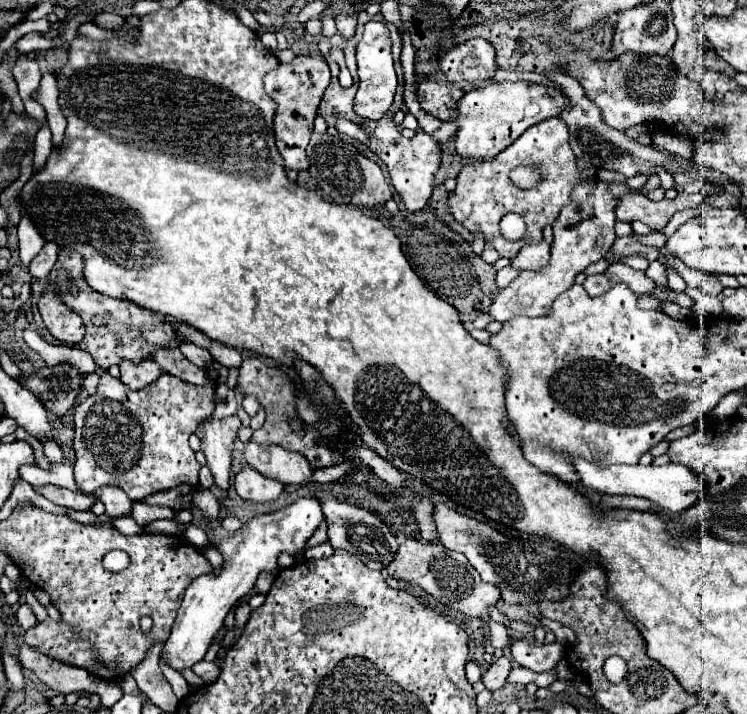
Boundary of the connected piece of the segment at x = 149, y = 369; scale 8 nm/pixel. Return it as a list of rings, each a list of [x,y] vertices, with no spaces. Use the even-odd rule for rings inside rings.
[[[125,360],[119,368],[121,368],[121,382],[129,390],[141,390],[141,388],[153,384],[165,372],[153,360],[145,360],[143,364],[131,364]]]

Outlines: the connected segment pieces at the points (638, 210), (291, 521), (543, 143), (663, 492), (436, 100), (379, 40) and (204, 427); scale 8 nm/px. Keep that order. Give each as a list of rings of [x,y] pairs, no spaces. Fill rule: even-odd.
[[[681,192],[675,200],[661,200],[661,202],[651,202],[643,194],[631,194],[619,200],[615,216],[625,220],[641,220],[651,230],[663,230],[675,212],[685,208],[695,208],[703,200],[705,200],[705,192],[697,192],[697,194]]]
[[[301,498],[279,512],[259,514],[251,518],[241,526],[239,532],[219,542],[215,548],[225,558],[223,568],[217,568],[211,574],[199,576],[191,582],[177,612],[171,636],[163,644],[159,660],[177,672],[183,672],[201,662],[213,638],[221,630],[231,606],[237,604],[255,586],[255,580],[261,572],[277,572],[277,556],[281,552],[301,556],[301,548],[307,544],[323,520],[325,516],[321,512],[321,504],[315,502],[315,498]]]
[[[551,118],[551,120],[545,120],[543,124],[529,128],[527,132],[523,132],[521,138],[517,138],[509,148],[505,148],[499,156],[495,156],[495,160],[491,160],[491,162],[479,160],[479,162],[463,166],[457,176],[455,190],[449,194],[447,206],[449,206],[449,214],[457,222],[461,222],[473,236],[481,234],[485,238],[485,244],[493,246],[501,256],[515,258],[523,246],[539,244],[543,240],[543,228],[551,226],[557,220],[559,208],[563,204],[567,204],[571,188],[577,182],[587,180],[589,176],[595,176],[595,170],[581,170],[575,164],[575,154],[569,146],[567,126],[563,124],[561,118]],[[513,164],[539,166],[541,182],[537,184],[537,188],[529,188],[529,190],[517,188],[509,178]],[[509,212],[517,212],[525,220],[527,232],[517,242],[505,240],[499,230],[501,218]]]
[[[575,460],[573,464],[575,464],[575,468],[581,476],[581,484],[585,488],[589,488],[593,492],[601,492],[601,494],[641,496],[641,498],[651,500],[659,508],[669,510],[671,514],[685,512],[687,508],[695,506],[699,500],[703,500],[703,496],[707,494],[707,482],[683,464],[665,464],[665,466],[653,466],[653,464],[651,466],[643,466],[643,464],[623,466],[623,464],[615,464],[615,466],[607,466],[607,468],[597,468],[597,464],[591,464],[591,462],[585,462],[585,460]]]
[[[419,78],[417,84],[417,98],[421,108],[443,120],[455,120],[457,116],[457,102],[463,98],[463,90],[457,84],[447,84],[443,78],[439,80],[429,80],[429,78]]]
[[[367,22],[365,34],[357,44],[357,64],[359,64],[359,90],[355,94],[355,114],[365,120],[379,120],[393,104],[396,92],[396,72],[391,60],[391,38],[383,22]]]
[[[239,416],[229,418],[207,418],[197,428],[197,436],[201,438],[201,450],[207,458],[207,466],[211,468],[215,476],[215,484],[223,490],[229,488],[229,472],[233,462],[233,442],[237,438],[237,432],[241,428]]]

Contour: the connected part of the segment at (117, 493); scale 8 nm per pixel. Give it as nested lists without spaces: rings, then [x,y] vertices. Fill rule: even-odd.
[[[103,486],[103,488],[95,490],[95,494],[105,504],[105,514],[109,518],[129,516],[131,514],[131,500],[129,500],[129,496],[121,488]]]

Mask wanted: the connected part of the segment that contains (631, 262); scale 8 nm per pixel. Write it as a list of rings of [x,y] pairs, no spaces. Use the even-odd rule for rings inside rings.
[[[640,255],[625,256],[621,262],[635,268],[635,270],[647,270],[647,266],[649,266],[649,260]]]

